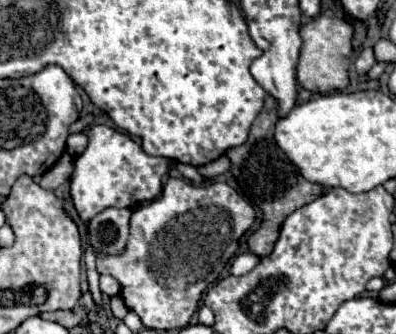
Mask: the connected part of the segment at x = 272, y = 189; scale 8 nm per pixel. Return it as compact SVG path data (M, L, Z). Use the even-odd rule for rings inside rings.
M267 97L265 107L255 119L247 141L239 147L231 147L225 153L231 159L231 173L239 185L241 195L249 199L251 205L257 205L263 211L263 225L259 225L259 229L247 239L249 251L257 257L265 257L269 255L269 251L273 251L273 243L277 241L279 227L289 213L293 213L297 207L303 207L305 203L313 201L317 195L323 193L323 187L309 183L275 143L273 131L275 131L277 121L279 121L277 103L273 97ZM309 187L311 187L311 197L309 197Z

